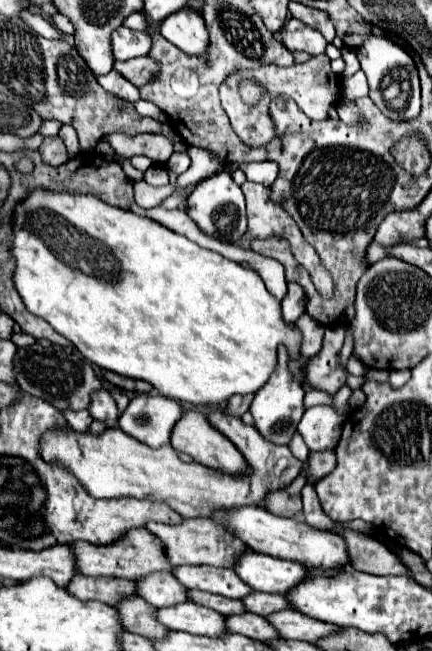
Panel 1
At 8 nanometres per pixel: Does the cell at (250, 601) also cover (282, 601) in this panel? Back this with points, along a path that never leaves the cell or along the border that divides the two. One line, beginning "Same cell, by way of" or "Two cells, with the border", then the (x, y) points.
Same cell, by way of (266, 597)

